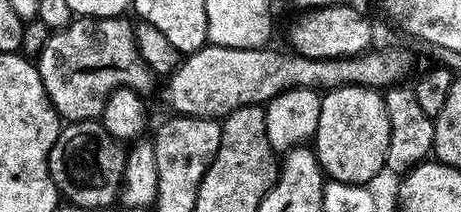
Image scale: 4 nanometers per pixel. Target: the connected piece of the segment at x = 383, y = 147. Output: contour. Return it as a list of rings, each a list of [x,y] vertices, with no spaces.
[[[336,87],[322,95],[320,125],[316,125],[312,150],[330,179],[367,185],[376,173],[385,168],[389,140],[388,113],[381,90],[373,87]]]

